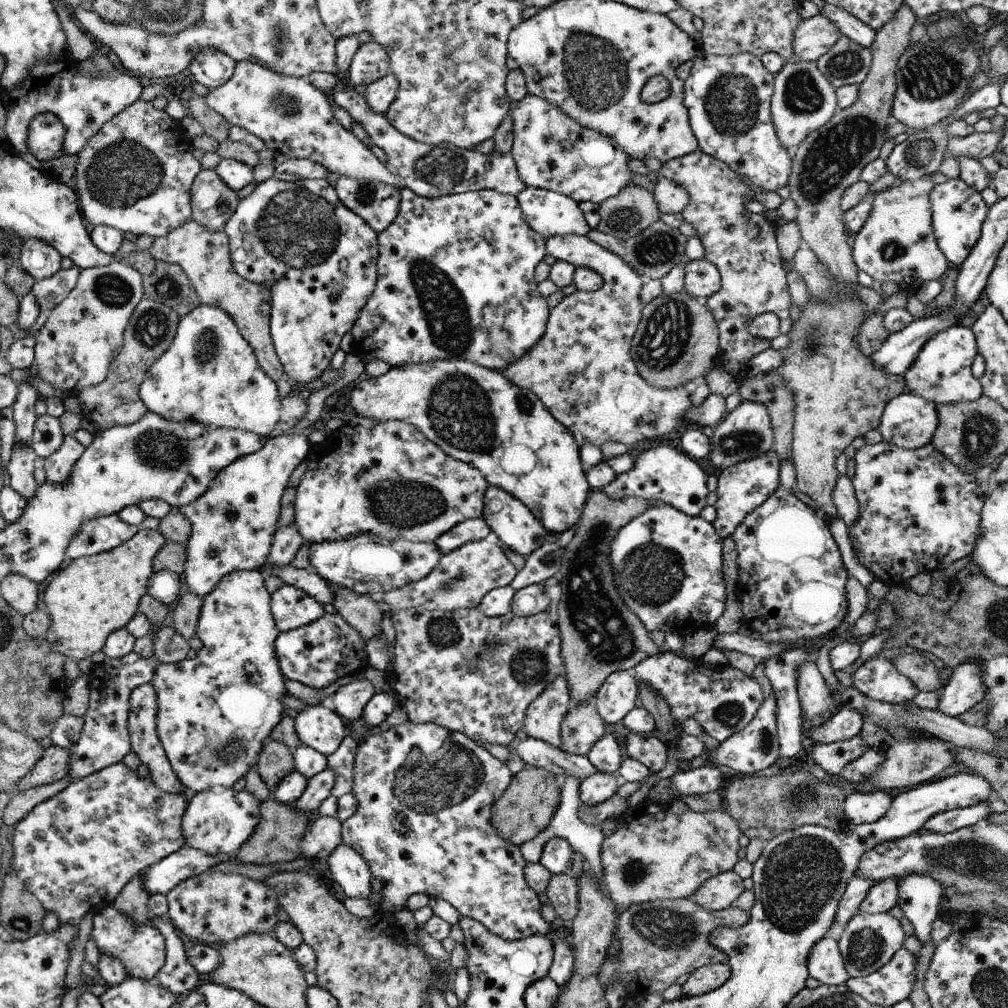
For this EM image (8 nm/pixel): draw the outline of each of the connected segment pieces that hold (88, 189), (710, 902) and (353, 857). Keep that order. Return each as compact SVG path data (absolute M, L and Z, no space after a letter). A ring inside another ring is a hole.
M141 98L134 104L130 104L125 109L122 109L121 113L118 113L116 117L106 122L104 126L98 132L86 142L86 146L81 150L78 156L78 164L76 164L75 178L73 180L73 188L78 196L78 204L80 204L80 210L82 216L87 218L90 224L94 226L106 225L116 230L121 230L123 233L131 232L136 236L142 236L142 234L148 234L148 236L164 237L167 234L176 230L179 226L185 225L186 222L192 218L191 208L191 186L194 182L194 178L198 176L198 173L203 168L200 168L200 163L194 156L192 156L192 140L188 140L186 136L187 132L184 132L184 128L180 126L180 121L172 120L170 115L164 110L157 109L152 105L152 101L145 101Z
M733 870L722 872L708 878L690 898L698 902L702 908L711 911L724 910L744 892L742 881L743 879Z
M341 844L326 862L334 878L347 898L366 898L370 900L373 873L369 863L358 854L358 850Z

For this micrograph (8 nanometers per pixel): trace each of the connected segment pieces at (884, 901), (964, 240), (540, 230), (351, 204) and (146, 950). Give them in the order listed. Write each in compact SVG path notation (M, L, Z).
M886 878L875 881L860 904L862 914L888 913L898 904L900 878Z
M958 177L934 185L930 192L930 204L932 204L932 228L934 228L938 248L950 264L960 267L981 236L982 226L989 213L989 206L986 206L979 192L970 188Z
M525 187L516 195L526 224L545 239L553 236L587 235L590 226L577 202L563 194Z
M337 176L334 186L346 208L361 215L377 233L386 230L400 212L401 190L390 184Z
M113 905L107 906L94 915L90 940L98 946L101 954L110 954L112 958L118 958L124 966L127 976L137 979L148 978L154 981L158 970L165 966L168 957L168 948L165 946L165 935L157 927L146 924L134 924L128 920L120 910Z

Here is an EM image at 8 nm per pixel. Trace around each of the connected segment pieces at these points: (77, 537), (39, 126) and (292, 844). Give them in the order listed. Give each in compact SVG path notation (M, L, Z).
M120 514L88 520L78 530L78 534L74 534L73 541L66 549L66 559L76 560L105 553L129 541L138 530L137 526L122 522Z
M55 115L38 116L30 122L26 148L38 160L47 161L64 156L65 124Z
M271 796L261 804L261 822L253 836L237 851L234 861L238 864L266 865L301 859L302 838L313 817L311 814L300 814L293 805L282 804Z

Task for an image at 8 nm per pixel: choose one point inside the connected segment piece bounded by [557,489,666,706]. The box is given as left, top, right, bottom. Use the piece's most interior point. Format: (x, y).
(600, 635)

